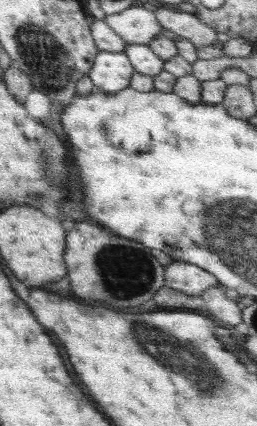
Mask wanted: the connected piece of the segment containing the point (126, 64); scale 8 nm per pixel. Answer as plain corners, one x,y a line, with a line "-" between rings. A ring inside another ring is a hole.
99,51
89,76
97,89
115,93
129,88
130,79
136,72
123,52

